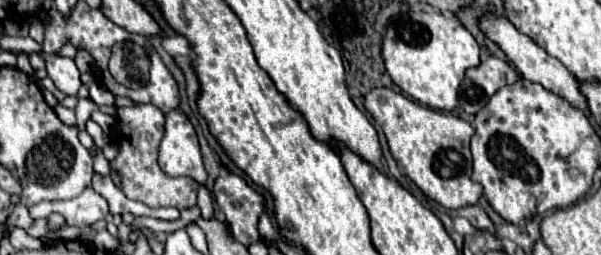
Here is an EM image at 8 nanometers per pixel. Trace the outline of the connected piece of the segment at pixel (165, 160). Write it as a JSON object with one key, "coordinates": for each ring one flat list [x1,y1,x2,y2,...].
{"coordinates":[[173,109,165,115,165,135,159,149,159,165,171,177,187,175,199,183,207,181,197,133,181,109]]}

